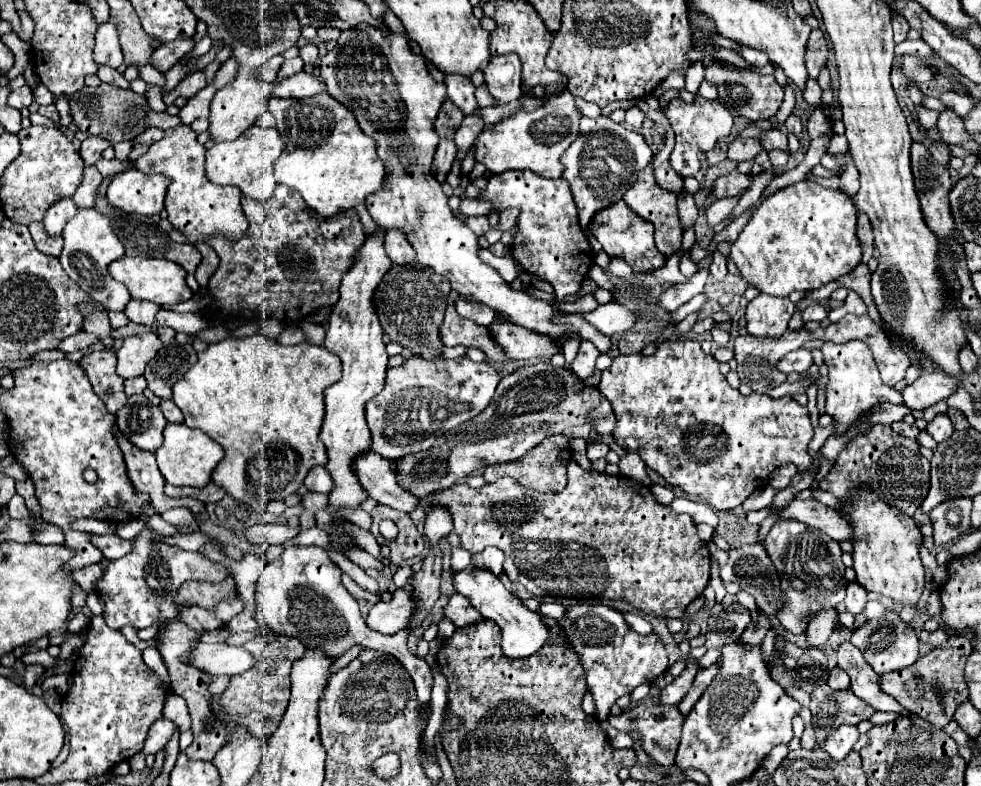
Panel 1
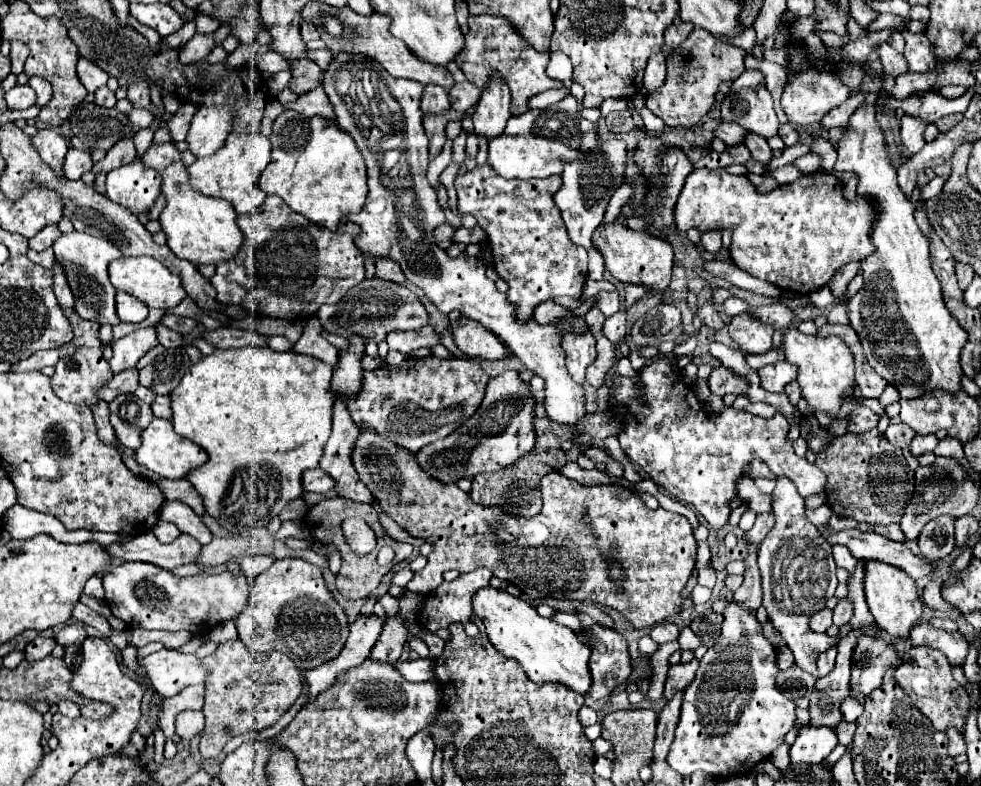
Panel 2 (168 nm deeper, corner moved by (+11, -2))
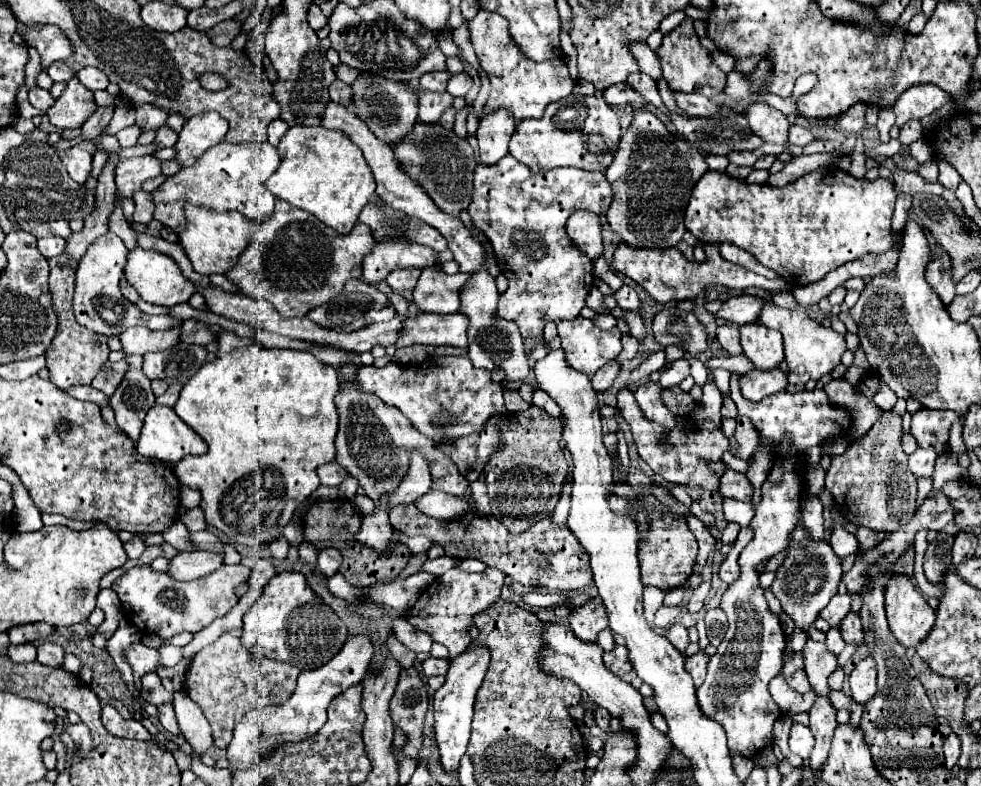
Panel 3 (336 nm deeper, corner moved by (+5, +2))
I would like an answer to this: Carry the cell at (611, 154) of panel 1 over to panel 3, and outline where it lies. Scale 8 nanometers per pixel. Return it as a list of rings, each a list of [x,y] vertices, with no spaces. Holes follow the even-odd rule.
[[[575,211],[575,215],[571,215],[567,221],[567,235],[571,243],[577,245],[577,249],[589,259],[595,261],[597,257],[601,257],[603,243],[599,215],[589,211]]]

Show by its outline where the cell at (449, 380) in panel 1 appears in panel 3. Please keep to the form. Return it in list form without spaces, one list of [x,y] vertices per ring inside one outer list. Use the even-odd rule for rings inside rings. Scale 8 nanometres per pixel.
[[[441,357],[435,363],[407,365],[407,367],[389,363],[387,367],[377,369],[371,365],[371,367],[359,369],[359,379],[361,379],[363,391],[375,393],[379,395],[379,399],[383,399],[383,403],[397,407],[403,415],[407,415],[407,419],[411,419],[415,427],[419,427],[423,435],[429,435],[433,439],[439,439],[439,435],[451,435],[453,439],[457,439],[463,435],[477,433],[487,425],[491,417],[503,415],[507,411],[505,401],[503,401],[503,385],[495,383],[487,375],[487,371],[475,369],[467,357]]]

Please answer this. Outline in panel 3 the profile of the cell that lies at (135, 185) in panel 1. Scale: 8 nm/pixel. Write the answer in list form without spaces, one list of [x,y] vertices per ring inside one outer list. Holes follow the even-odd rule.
[[[153,155],[133,157],[119,161],[115,169],[115,183],[125,197],[131,197],[133,191],[141,189],[143,181],[157,175],[161,175],[161,161],[157,161]]]

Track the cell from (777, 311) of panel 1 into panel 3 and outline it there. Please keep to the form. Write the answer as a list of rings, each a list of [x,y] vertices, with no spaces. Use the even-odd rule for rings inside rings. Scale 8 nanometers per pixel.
[[[755,323],[741,327],[741,347],[745,357],[757,369],[775,369],[783,361],[783,341],[777,331],[759,327]]]

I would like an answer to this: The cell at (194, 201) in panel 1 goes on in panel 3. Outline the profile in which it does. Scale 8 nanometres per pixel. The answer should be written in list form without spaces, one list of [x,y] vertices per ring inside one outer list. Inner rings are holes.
[[[187,205],[185,215],[187,215],[187,227],[179,235],[179,243],[185,249],[185,255],[189,257],[193,269],[201,275],[213,275],[213,273],[225,275],[227,269],[233,269],[241,253],[247,249],[247,243],[251,241],[251,221],[239,215],[237,211],[217,213],[195,205]]]

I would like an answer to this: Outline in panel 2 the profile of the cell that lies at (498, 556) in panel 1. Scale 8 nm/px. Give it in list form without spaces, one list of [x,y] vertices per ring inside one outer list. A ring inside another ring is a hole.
[[[477,567],[475,571],[461,573],[455,581],[443,581],[435,591],[429,593],[425,605],[419,611],[419,623],[429,631],[447,629],[451,623],[467,623],[473,615],[471,597],[477,589],[489,585],[493,573],[485,567]]]

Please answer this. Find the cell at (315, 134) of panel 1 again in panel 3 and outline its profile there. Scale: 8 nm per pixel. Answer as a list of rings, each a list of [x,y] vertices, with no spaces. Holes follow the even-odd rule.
[[[291,127],[277,149],[281,165],[267,179],[267,189],[277,199],[313,213],[341,235],[349,233],[357,223],[361,209],[375,193],[375,177],[359,147],[355,147],[345,135],[339,135],[339,131],[325,127]]]

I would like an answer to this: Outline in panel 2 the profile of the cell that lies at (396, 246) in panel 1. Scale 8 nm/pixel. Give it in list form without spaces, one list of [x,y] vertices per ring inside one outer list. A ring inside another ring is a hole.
[[[377,257],[375,259],[375,267],[377,267],[377,277],[381,279],[389,279],[395,283],[405,283],[405,275],[401,271],[401,265],[395,259],[389,257]]]

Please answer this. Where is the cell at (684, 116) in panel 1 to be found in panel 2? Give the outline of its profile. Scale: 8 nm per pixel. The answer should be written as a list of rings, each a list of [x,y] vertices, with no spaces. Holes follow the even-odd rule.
[[[695,27],[693,33],[679,45],[675,55],[667,59],[667,81],[659,91],[653,91],[645,99],[645,107],[651,109],[657,117],[665,121],[667,127],[695,127],[701,123],[703,117],[707,117],[713,95],[717,93],[717,87],[721,81],[733,81],[745,71],[745,55],[747,51],[741,47],[735,47],[731,43],[725,43],[717,39],[713,33]],[[701,97],[711,97],[711,103]]]

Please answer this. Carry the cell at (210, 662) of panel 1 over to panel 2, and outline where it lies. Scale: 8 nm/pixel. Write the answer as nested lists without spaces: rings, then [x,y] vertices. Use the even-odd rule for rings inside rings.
[[[171,649],[151,653],[149,657],[139,659],[139,665],[149,675],[155,691],[159,691],[163,697],[173,697],[187,685],[205,683],[209,675],[201,657]]]

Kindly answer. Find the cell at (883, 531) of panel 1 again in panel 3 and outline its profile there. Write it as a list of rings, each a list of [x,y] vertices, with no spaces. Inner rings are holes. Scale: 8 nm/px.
[[[891,579],[885,591],[889,629],[903,647],[917,647],[935,623],[935,611],[915,591],[911,579]]]

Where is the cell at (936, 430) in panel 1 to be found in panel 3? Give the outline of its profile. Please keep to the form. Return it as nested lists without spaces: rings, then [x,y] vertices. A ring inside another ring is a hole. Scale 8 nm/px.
[[[919,447],[913,455],[909,455],[909,471],[915,477],[931,477],[935,471],[935,459],[935,451]]]

